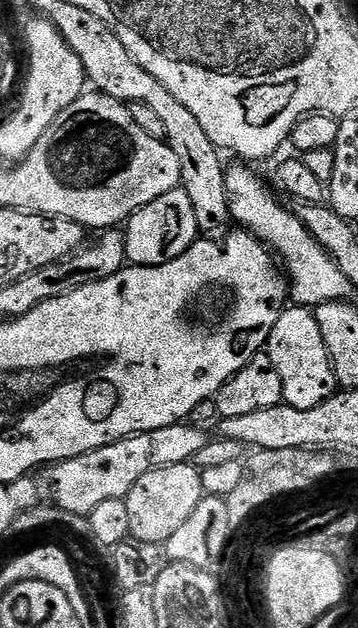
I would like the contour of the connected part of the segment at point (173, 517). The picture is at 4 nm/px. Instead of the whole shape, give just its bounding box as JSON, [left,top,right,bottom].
[125,463,204,546]

